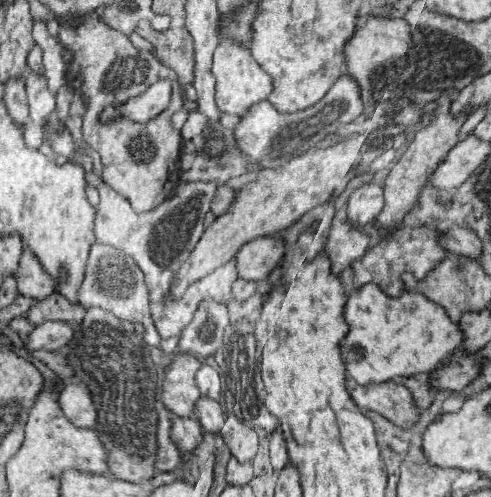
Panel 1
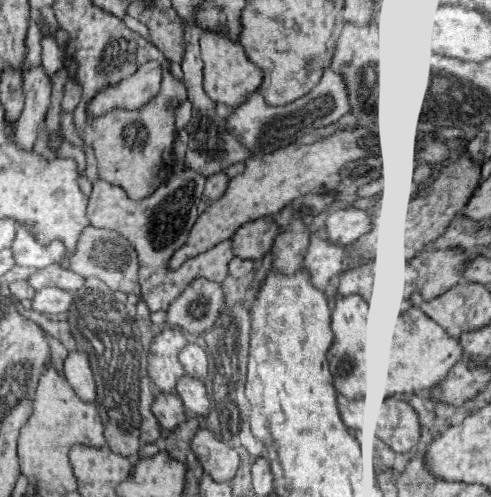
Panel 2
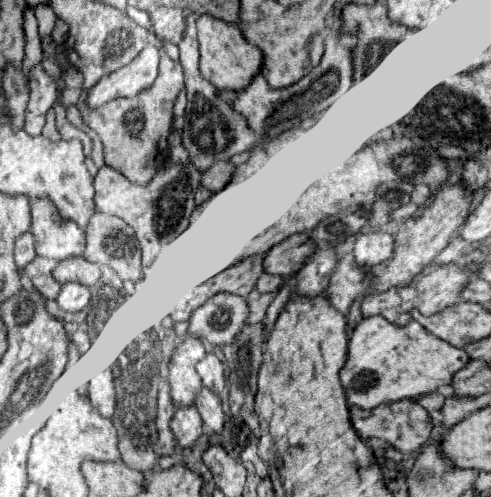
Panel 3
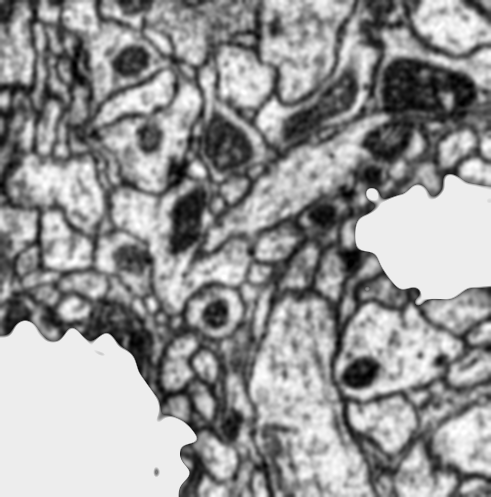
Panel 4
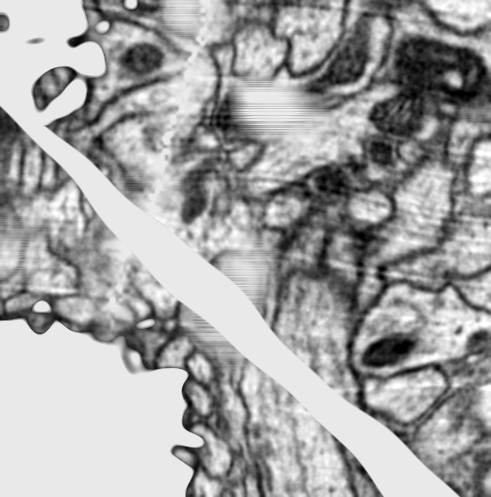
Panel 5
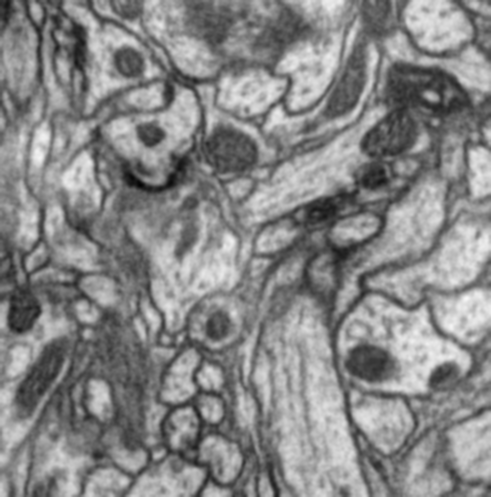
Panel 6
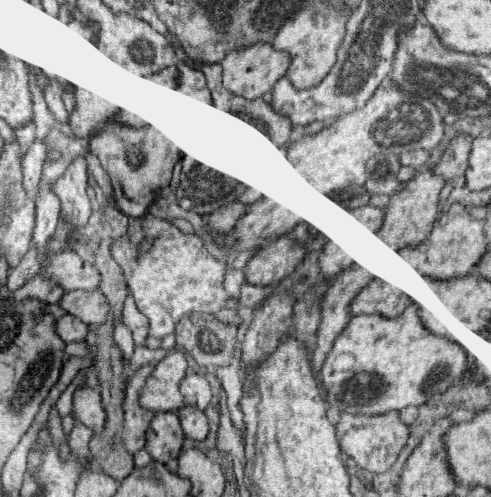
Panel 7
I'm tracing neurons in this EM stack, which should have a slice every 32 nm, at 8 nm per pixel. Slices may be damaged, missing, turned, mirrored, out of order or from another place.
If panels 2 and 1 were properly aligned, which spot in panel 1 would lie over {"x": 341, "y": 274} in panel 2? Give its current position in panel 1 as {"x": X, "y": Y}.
{"x": 357, "y": 262}

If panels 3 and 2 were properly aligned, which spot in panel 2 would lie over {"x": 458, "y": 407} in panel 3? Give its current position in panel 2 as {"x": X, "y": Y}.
{"x": 450, "y": 409}

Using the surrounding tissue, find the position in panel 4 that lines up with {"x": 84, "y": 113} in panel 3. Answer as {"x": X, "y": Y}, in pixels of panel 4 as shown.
{"x": 96, "y": 128}

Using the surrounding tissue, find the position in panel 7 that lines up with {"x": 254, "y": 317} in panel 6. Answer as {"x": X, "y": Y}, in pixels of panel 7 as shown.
{"x": 242, "y": 346}

